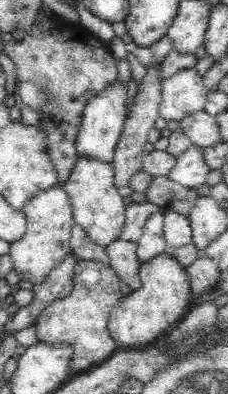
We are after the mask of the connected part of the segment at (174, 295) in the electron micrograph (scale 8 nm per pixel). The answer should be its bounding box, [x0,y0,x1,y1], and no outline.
[106,254,192,350]

